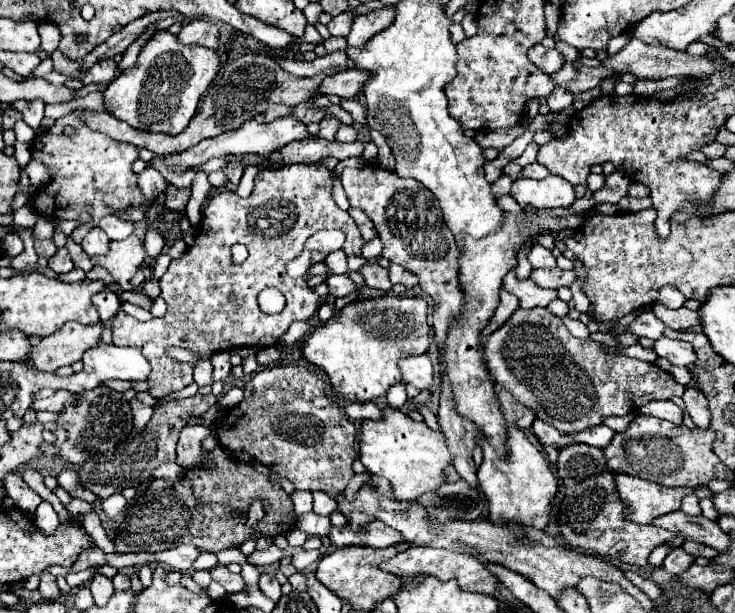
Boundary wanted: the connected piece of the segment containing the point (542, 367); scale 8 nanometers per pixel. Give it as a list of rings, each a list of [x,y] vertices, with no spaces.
[[[543,307],[519,309],[509,323],[485,339],[485,359],[491,377],[507,389],[519,403],[529,407],[539,419],[553,425],[561,433],[579,433],[599,425],[609,415],[627,415],[653,399],[671,399],[683,395],[685,385],[679,385],[671,373],[659,369],[655,363],[645,363],[629,357],[609,357],[591,339],[573,337],[559,317],[553,317]]]

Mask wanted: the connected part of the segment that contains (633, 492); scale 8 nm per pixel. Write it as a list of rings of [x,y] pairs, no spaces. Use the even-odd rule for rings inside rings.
[[[613,473],[621,501],[625,503],[625,517],[633,523],[651,523],[653,519],[677,511],[681,499],[693,489],[685,487],[661,487],[631,475]]]

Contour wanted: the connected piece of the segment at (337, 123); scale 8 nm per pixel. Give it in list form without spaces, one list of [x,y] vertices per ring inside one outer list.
[[[325,117],[325,119],[321,119],[321,123],[319,123],[319,135],[323,137],[323,139],[327,139],[327,141],[333,141],[335,139],[335,133],[337,133],[337,129],[341,127],[341,119],[339,117]]]

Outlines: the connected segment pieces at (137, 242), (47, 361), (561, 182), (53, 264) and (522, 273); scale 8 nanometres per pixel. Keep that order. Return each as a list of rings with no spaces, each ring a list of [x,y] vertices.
[[[129,235],[123,241],[111,241],[111,249],[109,249],[107,255],[91,257],[93,265],[105,267],[111,273],[113,281],[123,291],[133,291],[135,289],[131,285],[131,279],[145,259],[147,259],[147,253],[145,253],[143,241],[137,235]]]
[[[65,323],[55,335],[43,337],[31,347],[25,363],[37,371],[55,371],[63,365],[71,365],[81,359],[87,347],[95,347],[101,341],[101,323],[81,325]]]
[[[549,175],[547,179],[527,179],[519,177],[513,181],[509,195],[525,209],[555,209],[555,207],[569,207],[575,201],[575,191],[571,183],[557,175]]]
[[[57,249],[57,253],[49,259],[49,267],[55,271],[55,273],[67,273],[73,269],[73,261],[69,259],[69,251],[63,249]]]
[[[523,249],[523,251],[521,251],[521,253],[519,253],[517,256],[518,265],[516,267],[516,275],[519,280],[529,278],[533,269],[530,262],[528,261],[527,253],[529,253],[529,249]]]

